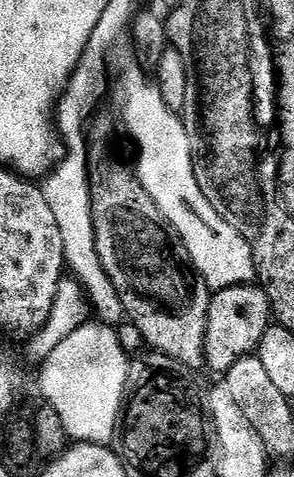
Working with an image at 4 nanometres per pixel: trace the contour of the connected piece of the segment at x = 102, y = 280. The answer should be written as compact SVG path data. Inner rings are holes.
M68 154L60 159L55 170L42 180L45 201L49 201L49 209L53 209L53 217L57 217L57 225L63 238L63 258L70 274L78 280L90 300L90 310L97 316L98 322L118 325L124 322L123 306L117 289L109 281L105 269L101 265L101 257L95 244L93 229L93 213L91 212L91 173L87 166L87 155Z

